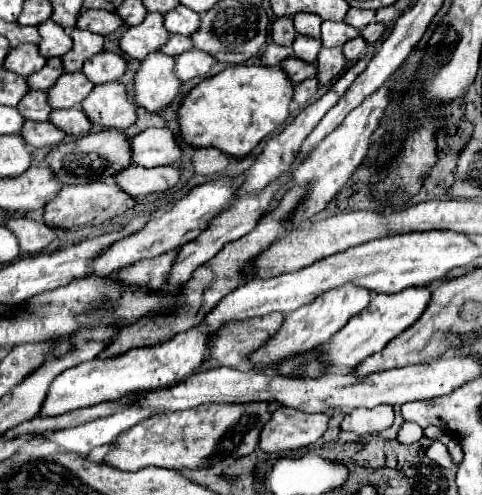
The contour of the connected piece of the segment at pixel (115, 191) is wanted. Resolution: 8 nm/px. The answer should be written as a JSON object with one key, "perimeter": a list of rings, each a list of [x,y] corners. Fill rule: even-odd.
{"perimeter":[[[86,183],[86,185],[64,185],[54,201],[46,205],[44,221],[54,229],[72,229],[72,227],[92,227],[104,221],[110,221],[116,215],[122,215],[136,205],[136,199],[122,191],[116,183]]]}

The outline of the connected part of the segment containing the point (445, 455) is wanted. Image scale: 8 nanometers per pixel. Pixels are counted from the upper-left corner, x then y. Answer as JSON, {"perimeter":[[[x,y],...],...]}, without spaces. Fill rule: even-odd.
{"perimeter":[[[434,441],[430,447],[428,447],[428,457],[432,459],[432,461],[436,461],[438,465],[442,465],[442,467],[454,467],[454,461],[452,461],[452,457],[450,457],[450,453],[448,453],[448,447],[444,445],[444,443],[440,443],[440,441]]]}

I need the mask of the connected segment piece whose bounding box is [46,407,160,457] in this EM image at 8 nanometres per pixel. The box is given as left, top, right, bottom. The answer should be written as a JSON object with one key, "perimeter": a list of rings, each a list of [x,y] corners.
{"perimeter":[[[128,407],[128,409],[122,409],[104,419],[96,419],[96,421],[90,421],[90,423],[84,423],[84,425],[66,429],[66,431],[48,433],[46,441],[54,441],[66,453],[76,453],[76,455],[86,457],[94,447],[110,445],[120,433],[128,431],[130,427],[146,421],[148,417],[152,417],[156,413],[160,413],[160,411]]]}

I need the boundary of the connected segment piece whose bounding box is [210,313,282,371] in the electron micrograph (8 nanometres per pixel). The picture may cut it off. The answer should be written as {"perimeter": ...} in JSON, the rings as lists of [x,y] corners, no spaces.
{"perimeter":[[[270,313],[258,319],[242,319],[238,323],[226,323],[218,333],[210,337],[210,355],[220,365],[240,371],[252,369],[246,361],[250,351],[258,349],[278,327],[282,325],[282,313]]]}

